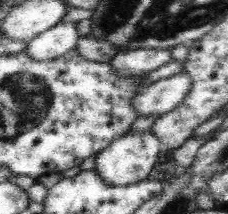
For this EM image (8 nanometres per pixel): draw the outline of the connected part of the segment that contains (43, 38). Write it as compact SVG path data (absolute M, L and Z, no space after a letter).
M59 21L53 28L38 34L27 43L27 54L34 60L51 60L73 50L80 37L76 24Z

